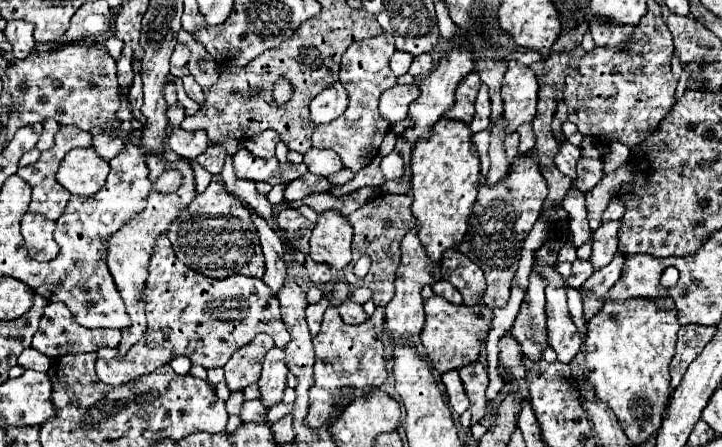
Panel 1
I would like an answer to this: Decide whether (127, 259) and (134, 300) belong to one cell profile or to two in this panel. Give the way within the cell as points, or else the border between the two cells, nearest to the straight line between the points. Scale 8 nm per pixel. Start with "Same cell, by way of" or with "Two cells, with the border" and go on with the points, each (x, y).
Same cell, by way of (127, 280)

